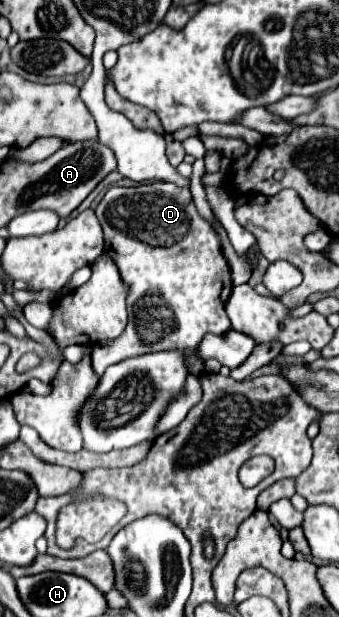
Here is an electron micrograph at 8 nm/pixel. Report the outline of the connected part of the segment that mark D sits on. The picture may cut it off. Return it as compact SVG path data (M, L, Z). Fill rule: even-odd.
M150 182L134 188L110 188L96 208L96 216L104 228L106 254L116 262L122 282L128 286L126 306L130 314L128 324L120 338L106 340L92 346L94 374L102 376L104 370L124 358L158 352L158 350L196 350L204 334L224 334L230 330L230 318L224 310L232 294L230 268L222 256L220 242L212 226L198 214L190 190L174 186L172 182Z

